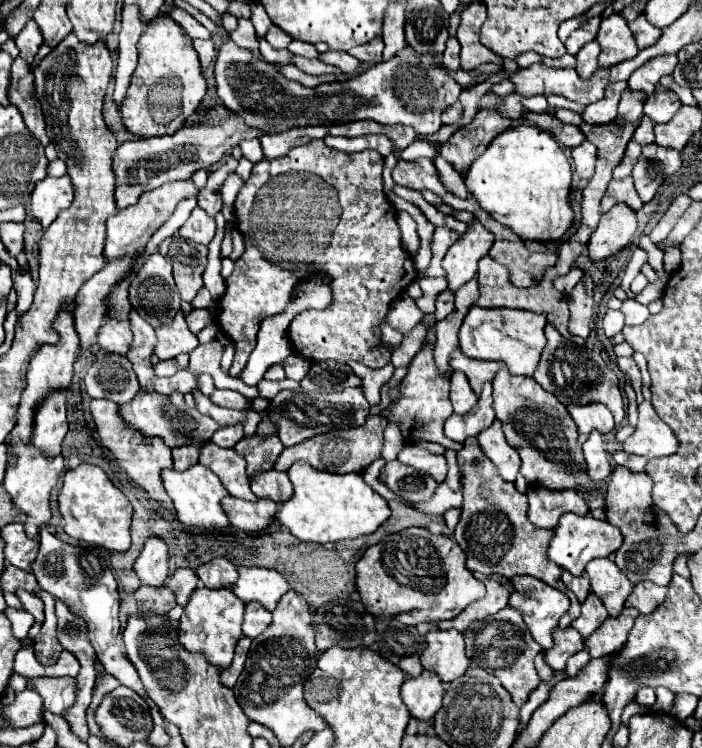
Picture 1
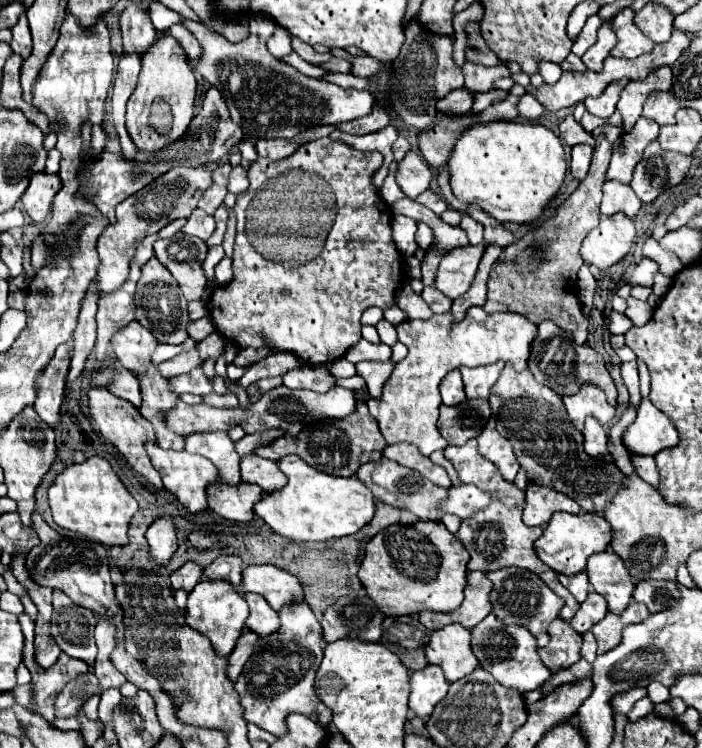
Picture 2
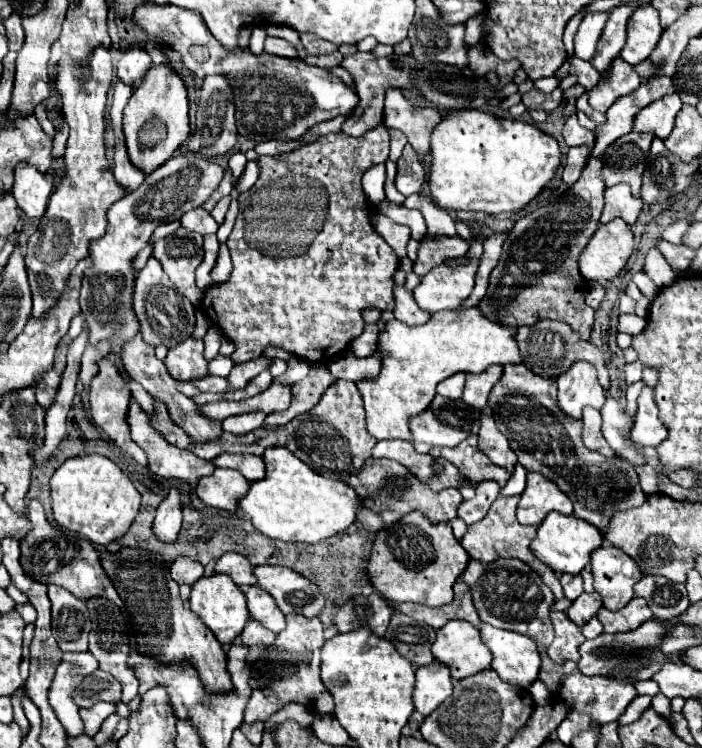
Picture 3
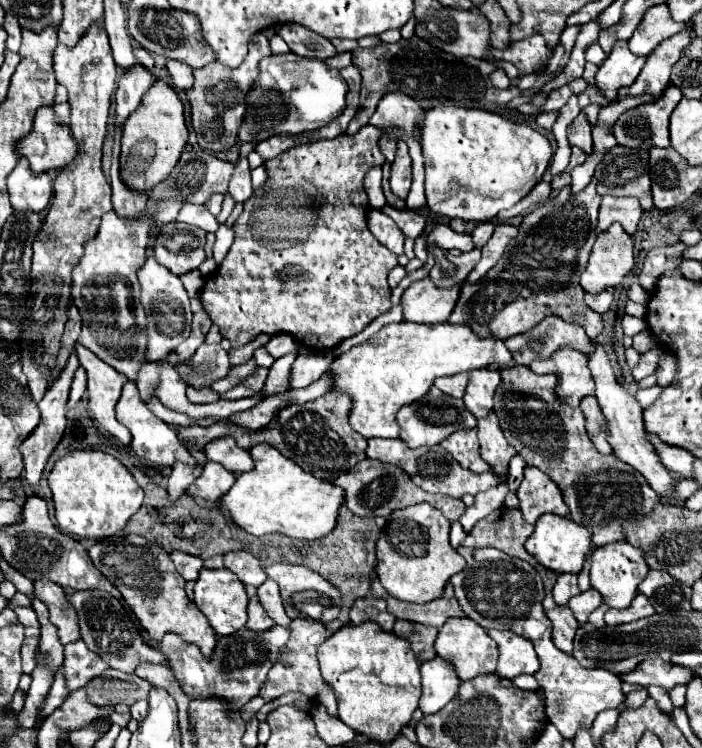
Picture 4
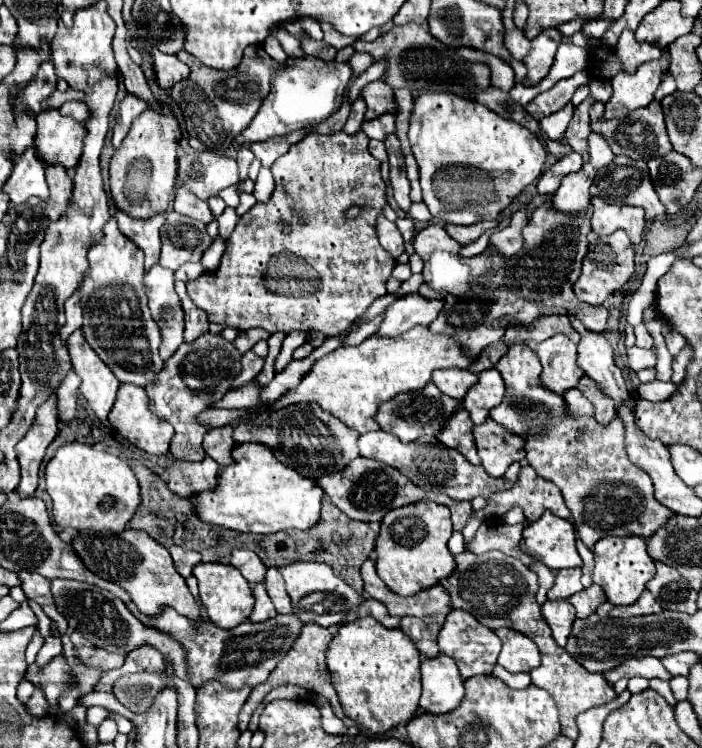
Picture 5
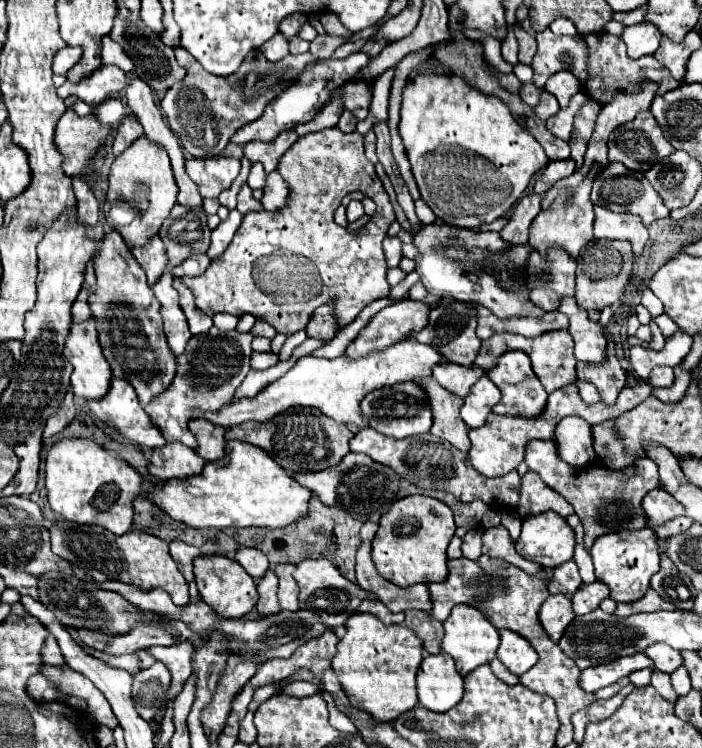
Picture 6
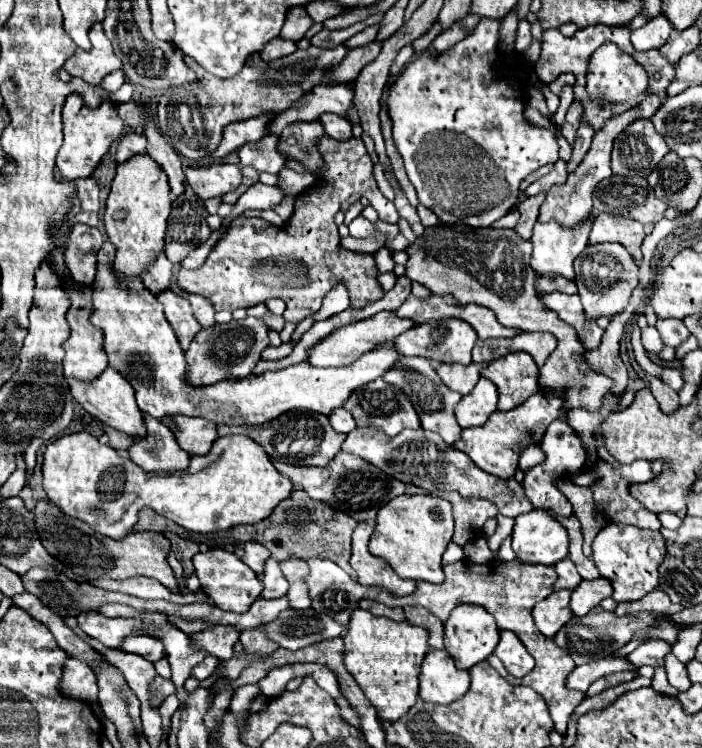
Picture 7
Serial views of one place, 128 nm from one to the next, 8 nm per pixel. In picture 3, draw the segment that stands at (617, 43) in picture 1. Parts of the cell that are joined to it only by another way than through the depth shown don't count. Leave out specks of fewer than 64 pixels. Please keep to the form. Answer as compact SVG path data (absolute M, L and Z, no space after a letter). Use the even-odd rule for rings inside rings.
M642 4L632 12L626 24L626 36L626 46L620 52L622 60L628 64L640 64L652 54L662 36L662 28L656 10L650 4Z

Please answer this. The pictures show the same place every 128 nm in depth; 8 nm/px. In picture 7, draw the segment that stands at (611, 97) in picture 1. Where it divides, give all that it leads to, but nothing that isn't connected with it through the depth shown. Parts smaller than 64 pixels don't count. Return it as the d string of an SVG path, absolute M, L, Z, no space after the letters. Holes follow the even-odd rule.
M658 14L656 18L648 20L642 28L632 30L630 40L632 40L632 46L634 46L636 50L644 52L644 50L660 48L660 46L668 40L670 32L672 32L672 26L668 24L668 20L664 20L664 16Z

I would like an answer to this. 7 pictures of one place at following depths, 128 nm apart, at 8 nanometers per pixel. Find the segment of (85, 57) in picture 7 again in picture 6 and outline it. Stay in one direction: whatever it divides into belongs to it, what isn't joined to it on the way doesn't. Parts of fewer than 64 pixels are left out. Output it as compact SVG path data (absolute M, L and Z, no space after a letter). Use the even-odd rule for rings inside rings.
M106 36L102 40L102 64L114 64L118 68L122 68L124 72L130 72L134 68L132 58L124 52L124 48L120 44L116 44L110 36Z

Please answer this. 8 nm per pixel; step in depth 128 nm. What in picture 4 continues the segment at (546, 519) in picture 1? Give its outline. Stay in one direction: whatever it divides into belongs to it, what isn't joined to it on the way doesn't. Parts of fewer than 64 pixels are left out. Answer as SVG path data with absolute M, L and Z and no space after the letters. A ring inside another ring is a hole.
M526 466L524 482L516 491L520 510L526 522L535 525L536 520L546 514L568 516L568 506L562 500L560 488L538 468Z

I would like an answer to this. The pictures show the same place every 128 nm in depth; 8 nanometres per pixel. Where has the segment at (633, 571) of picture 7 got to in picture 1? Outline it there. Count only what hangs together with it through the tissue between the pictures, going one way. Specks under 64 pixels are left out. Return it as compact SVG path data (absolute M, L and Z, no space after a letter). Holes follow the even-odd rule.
M596 558L586 566L586 574L590 578L592 592L604 602L608 614L612 618L620 616L628 594L632 592L632 584L624 572L610 558Z

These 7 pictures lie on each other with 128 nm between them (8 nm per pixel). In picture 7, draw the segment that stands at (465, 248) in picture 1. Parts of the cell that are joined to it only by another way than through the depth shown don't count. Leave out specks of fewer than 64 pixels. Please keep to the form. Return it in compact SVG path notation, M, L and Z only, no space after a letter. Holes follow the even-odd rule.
M384 310L384 312L378 312L372 318L366 318L362 322L338 328L334 334L330 334L328 338L324 338L320 344L316 344L310 350L310 358L308 360L314 366L348 366L354 360L358 360L362 354L374 350L376 346L380 346L384 342L394 340L396 336L400 336L406 330L410 330L412 326L414 326L414 322L410 318L398 318L396 312Z

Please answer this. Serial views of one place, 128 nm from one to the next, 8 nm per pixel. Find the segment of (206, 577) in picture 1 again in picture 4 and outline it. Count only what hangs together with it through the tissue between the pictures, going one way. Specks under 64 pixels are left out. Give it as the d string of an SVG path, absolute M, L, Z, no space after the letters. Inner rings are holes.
M244 550L224 554L224 568L232 570L244 586L260 586L266 580L258 558Z

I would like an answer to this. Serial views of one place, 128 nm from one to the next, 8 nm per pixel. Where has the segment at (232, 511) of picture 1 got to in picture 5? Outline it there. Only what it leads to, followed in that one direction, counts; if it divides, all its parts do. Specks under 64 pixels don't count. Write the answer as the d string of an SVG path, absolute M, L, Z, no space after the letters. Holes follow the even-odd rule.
M168 454L168 460L170 460L168 486L178 496L188 498L216 488L220 464L216 464L210 456L206 456L206 460L202 460L200 464L180 464L178 460L172 460L170 454Z

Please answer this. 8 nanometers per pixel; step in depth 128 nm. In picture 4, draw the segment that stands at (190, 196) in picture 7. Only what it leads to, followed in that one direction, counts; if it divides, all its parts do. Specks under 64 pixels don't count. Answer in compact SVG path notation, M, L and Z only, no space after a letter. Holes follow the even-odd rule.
M170 222L162 226L162 234L156 238L154 256L172 274L180 276L196 270L204 262L206 232L186 226L182 222Z

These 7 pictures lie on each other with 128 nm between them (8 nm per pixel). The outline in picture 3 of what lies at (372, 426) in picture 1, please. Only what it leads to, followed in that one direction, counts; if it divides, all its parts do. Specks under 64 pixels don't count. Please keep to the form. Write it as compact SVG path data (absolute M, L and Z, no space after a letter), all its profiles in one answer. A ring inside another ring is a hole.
M342 380L332 384L312 410L296 416L288 426L276 430L254 430L246 436L232 436L228 452L250 452L262 456L264 450L282 446L288 448L294 456L298 456L304 464L308 464L314 472L338 480L348 480L350 474L358 472L364 460L372 456L372 448L376 442L378 440L366 430L360 390L354 382Z

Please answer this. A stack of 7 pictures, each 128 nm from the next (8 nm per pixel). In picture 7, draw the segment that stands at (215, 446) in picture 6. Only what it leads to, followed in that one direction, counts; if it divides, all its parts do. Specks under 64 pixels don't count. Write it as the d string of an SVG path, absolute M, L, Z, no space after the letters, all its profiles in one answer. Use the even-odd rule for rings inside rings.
M172 416L172 418L180 430L176 434L176 440L186 452L190 452L192 456L194 454L204 456L210 452L214 440L218 438L216 424L212 424L210 420L200 420L190 416Z

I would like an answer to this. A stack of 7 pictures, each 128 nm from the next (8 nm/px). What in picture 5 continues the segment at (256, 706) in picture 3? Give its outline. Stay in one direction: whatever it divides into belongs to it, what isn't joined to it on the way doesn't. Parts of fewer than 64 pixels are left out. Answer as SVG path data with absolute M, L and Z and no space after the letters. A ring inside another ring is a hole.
M304 624L304 626L302 626L300 636L296 638L294 646L286 652L286 656L280 660L280 664L272 670L272 676L268 676L268 680L266 680L264 684L260 684L260 688L254 688L254 690L250 692L246 704L244 704L242 712L240 712L240 730L242 730L242 732L248 728L250 716L252 716L252 712L256 710L256 706L264 700L264 696L266 696L272 688L276 688L276 686L286 686L286 684L302 686L302 688L306 688L306 690L316 692L318 696L324 696L324 698L330 702L334 714L336 714L340 720L344 720L344 722L348 724L348 720L344 718L344 712L342 712L342 708L340 708L336 690L332 688L332 682L330 682L326 664L324 664L324 652L326 652L330 640L332 640L332 634L328 632L328 628L322 628L322 626L318 626L318 624Z

